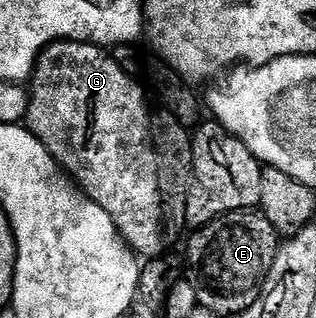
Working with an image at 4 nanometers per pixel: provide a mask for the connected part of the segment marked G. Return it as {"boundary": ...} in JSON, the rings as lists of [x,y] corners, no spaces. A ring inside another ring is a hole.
{"boundary":[[[54,41],[42,50],[36,66],[32,68],[28,110],[23,124],[28,132],[34,134],[44,144],[46,151],[50,151],[56,164],[72,178],[83,193],[94,203],[98,203],[102,207],[102,211],[106,211],[106,215],[110,215],[114,227],[133,253],[144,259],[160,259],[167,254],[164,252],[179,239],[180,232],[184,229],[184,201],[186,205],[186,198],[190,193],[190,178],[193,176],[192,142],[189,130],[181,125],[179,119],[171,111],[165,109],[163,104],[156,102],[155,105],[148,98],[147,91],[138,82],[136,77],[126,75],[126,71],[122,71],[122,67],[118,67],[118,63],[114,63],[111,52],[107,48],[93,45],[87,41]]]}

